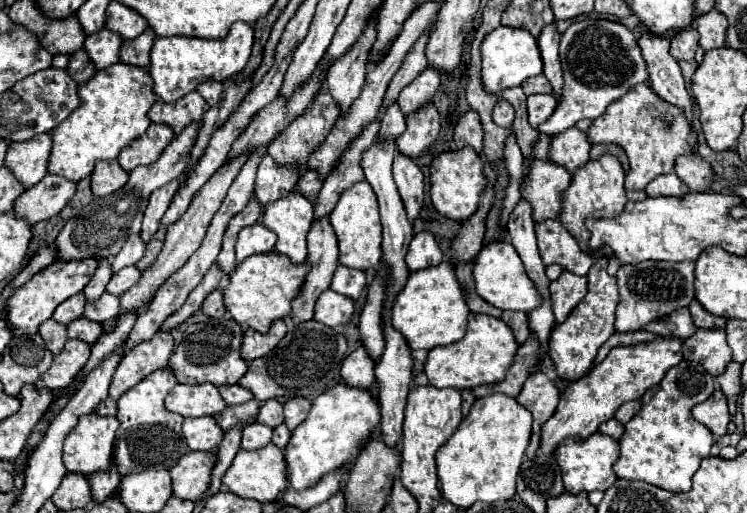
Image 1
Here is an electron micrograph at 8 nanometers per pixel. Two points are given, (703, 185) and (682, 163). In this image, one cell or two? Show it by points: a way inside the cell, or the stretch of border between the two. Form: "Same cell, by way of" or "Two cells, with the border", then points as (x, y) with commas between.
Same cell, by way of (697, 170)

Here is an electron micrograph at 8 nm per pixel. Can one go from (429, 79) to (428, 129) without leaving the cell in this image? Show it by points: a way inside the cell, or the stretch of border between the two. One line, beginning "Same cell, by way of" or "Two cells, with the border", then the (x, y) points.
Two cells, with the border (406, 117), (410, 117), (412, 114), (418, 113), (418, 110), (421, 110), (423, 107), (426, 107), (429, 103), (433, 103)

